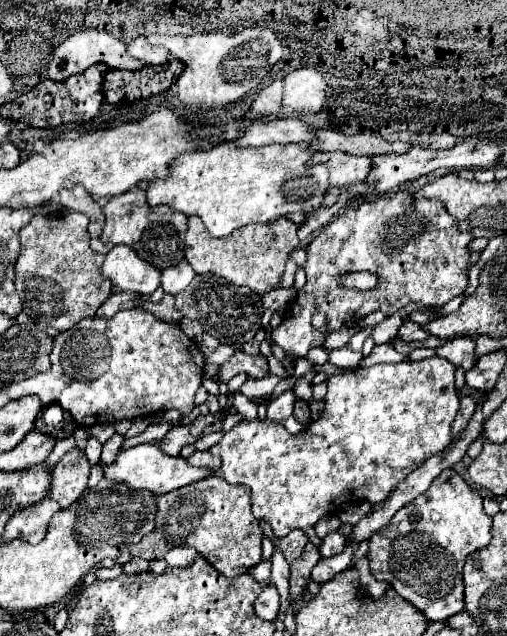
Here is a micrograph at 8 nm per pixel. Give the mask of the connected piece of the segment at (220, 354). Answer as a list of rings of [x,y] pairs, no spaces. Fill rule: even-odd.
[[[221,344],[217,350],[213,350],[213,352],[209,352],[207,348],[203,348],[201,346],[201,350],[203,350],[203,354],[205,354],[205,360],[207,362],[215,362],[215,364],[225,364],[231,356],[233,356],[233,352],[235,352],[235,348],[231,348],[231,346],[225,346],[225,344]]]

